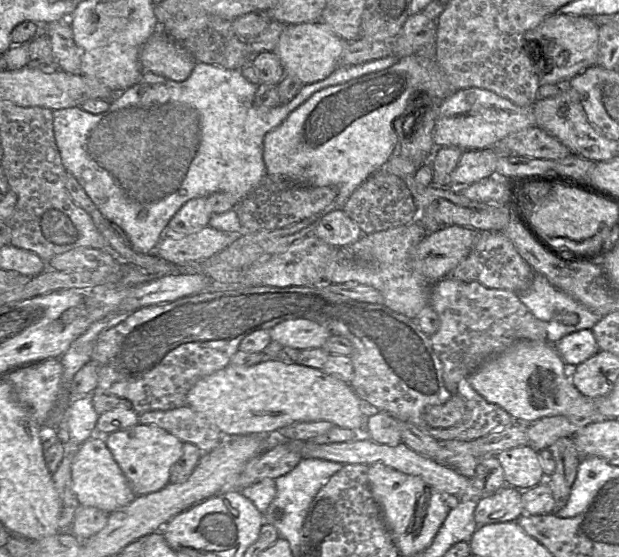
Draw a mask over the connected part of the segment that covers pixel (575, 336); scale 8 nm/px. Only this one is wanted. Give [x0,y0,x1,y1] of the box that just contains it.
[553,329,600,368]

